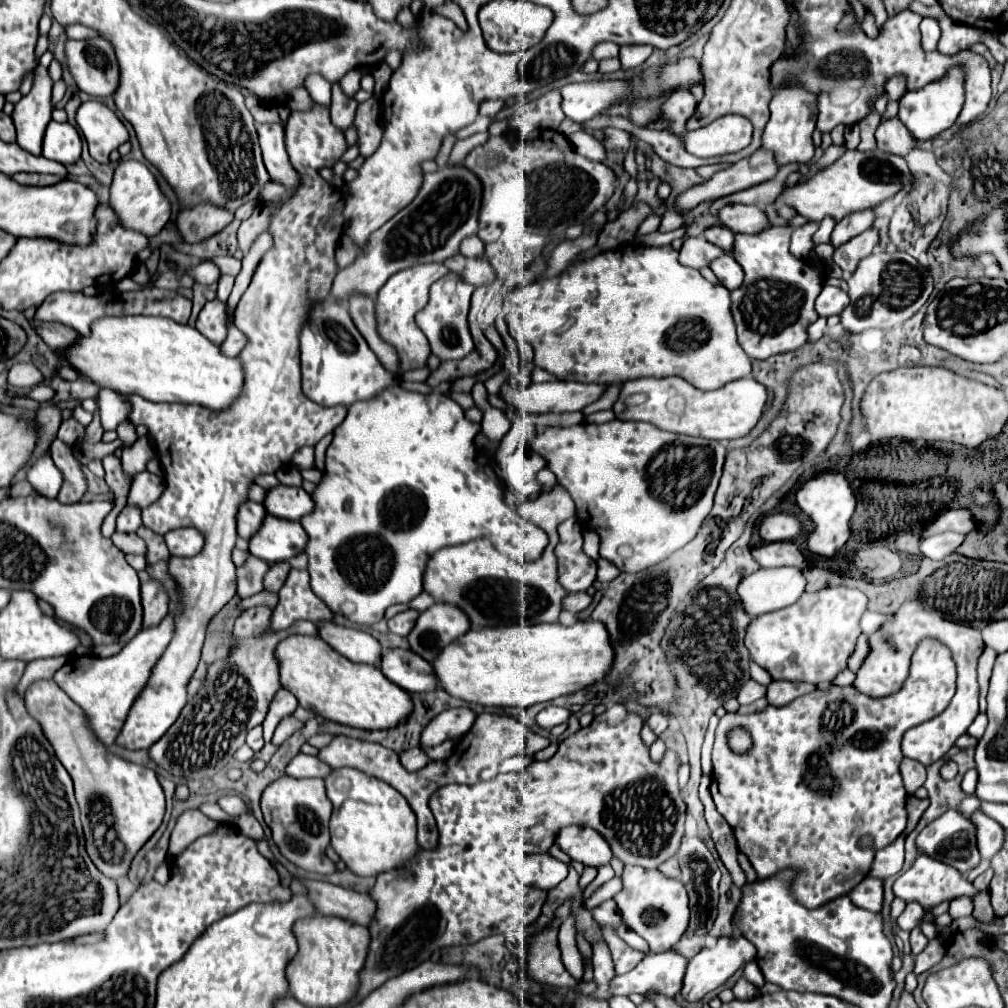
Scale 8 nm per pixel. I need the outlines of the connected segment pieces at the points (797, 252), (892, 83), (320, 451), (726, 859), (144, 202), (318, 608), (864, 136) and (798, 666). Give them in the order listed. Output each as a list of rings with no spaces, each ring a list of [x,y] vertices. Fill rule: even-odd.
[[[805,224],[801,228],[795,228],[793,230],[793,236],[791,236],[791,254],[799,260],[805,260],[811,252],[811,236],[815,232],[817,224]]]
[[[899,76],[895,80],[889,80],[887,82],[887,88],[885,88],[887,96],[889,96],[889,102],[897,102],[903,94],[905,94],[905,88],[903,88],[903,80],[899,80]]]
[[[325,436],[323,440],[319,440],[319,444],[315,446],[315,468],[317,470],[325,470],[325,450],[327,450],[327,446],[329,446],[329,442],[331,442],[331,436]]]
[[[703,774],[701,786],[699,786],[699,798],[705,806],[705,818],[707,818],[707,824],[709,824],[709,830],[711,830],[711,838],[715,840],[715,846],[717,846],[717,852],[719,852],[723,864],[731,872],[733,884],[741,888],[747,878],[745,878],[743,868],[737,862],[737,856],[739,856],[737,838],[735,838],[733,828],[727,824],[727,820],[717,812],[717,808],[713,804],[713,798],[711,798],[711,792],[709,792],[709,786],[711,786],[711,776]]]
[[[131,158],[119,160],[119,164],[115,168],[115,176],[111,182],[111,208],[115,208],[115,212],[119,212],[119,218],[123,218],[123,222],[129,228],[143,232],[145,236],[159,234],[161,228],[171,218],[171,202],[161,192],[153,172],[143,162],[137,162]]]
[[[295,570],[295,576],[289,576],[285,586],[279,590],[279,604],[271,614],[269,632],[279,632],[291,628],[299,620],[331,622],[333,612],[329,606],[317,598],[309,586],[309,574]]]
[[[871,110],[871,116],[867,116],[867,120],[859,122],[859,128],[861,128],[861,142],[857,146],[857,150],[861,152],[867,152],[867,150],[875,150],[877,148],[877,142],[875,142],[875,130],[877,130],[877,124],[881,122],[881,116]]]
[[[825,588],[815,594],[803,594],[795,604],[757,616],[745,636],[751,660],[765,668],[773,680],[819,684],[835,680],[847,668],[861,634],[859,620],[867,610],[867,596],[855,588]]]

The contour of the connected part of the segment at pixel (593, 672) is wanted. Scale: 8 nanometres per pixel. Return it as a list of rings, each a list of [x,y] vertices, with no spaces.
[[[579,620],[573,626],[563,626],[559,622],[555,624],[533,624],[533,626],[497,626],[497,628],[483,628],[483,630],[469,630],[443,652],[443,656],[437,656],[433,662],[433,668],[443,680],[443,688],[461,700],[483,704],[483,706],[517,706],[517,708],[529,708],[533,704],[551,702],[559,696],[575,694],[587,686],[593,686],[597,682],[603,682],[611,676],[613,668],[613,646],[609,640],[607,628],[597,620]]]

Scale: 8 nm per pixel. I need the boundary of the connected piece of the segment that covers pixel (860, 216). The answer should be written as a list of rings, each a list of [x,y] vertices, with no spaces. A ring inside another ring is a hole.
[[[855,212],[855,216],[847,216],[847,220],[841,220],[831,232],[831,246],[839,248],[853,236],[871,228],[871,224],[873,224],[873,212]]]

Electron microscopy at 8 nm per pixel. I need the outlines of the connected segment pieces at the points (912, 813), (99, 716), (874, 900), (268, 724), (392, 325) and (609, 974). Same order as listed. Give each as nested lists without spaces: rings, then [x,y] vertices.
[[[909,794],[909,798],[907,798],[907,828],[905,828],[905,834],[913,832],[913,828],[915,828],[917,822],[919,822],[919,818],[921,818],[923,812],[927,810],[927,806],[929,806],[929,800],[927,800],[927,798],[921,800],[921,798]]]
[[[167,612],[167,616],[157,626],[143,628],[139,636],[135,636],[135,640],[127,642],[121,648],[119,654],[109,658],[99,658],[93,654],[75,656],[55,672],[53,676],[55,684],[87,712],[91,728],[95,728],[95,734],[107,746],[111,746],[117,740],[133,702],[137,700],[139,692],[143,692],[157,660],[167,650],[173,634],[175,634],[175,614]]]
[[[867,876],[863,882],[859,882],[851,892],[849,898],[853,900],[855,906],[879,912],[883,906],[883,880]]]
[[[279,690],[275,694],[275,700],[271,702],[271,712],[263,720],[263,738],[265,738],[265,744],[271,742],[271,736],[273,736],[275,728],[277,728],[277,724],[285,716],[291,716],[295,712],[295,708],[297,708],[297,698],[289,690]]]
[[[441,262],[417,264],[413,268],[393,274],[377,294],[375,314],[379,320],[379,334],[383,336],[383,340],[387,340],[389,344],[395,344],[395,348],[399,348],[399,358],[403,360],[403,372],[427,366],[427,358],[431,352],[429,352],[429,344],[427,344],[425,334],[419,332],[419,326],[415,322],[415,314],[427,306],[431,284],[447,274],[449,274],[449,268]]]
[[[597,940],[593,944],[593,972],[595,972],[595,982],[599,984],[599,992],[595,992],[595,998],[603,998],[609,1000],[609,980],[615,976],[613,970],[613,962],[611,962],[611,952],[609,946],[603,940]]]

